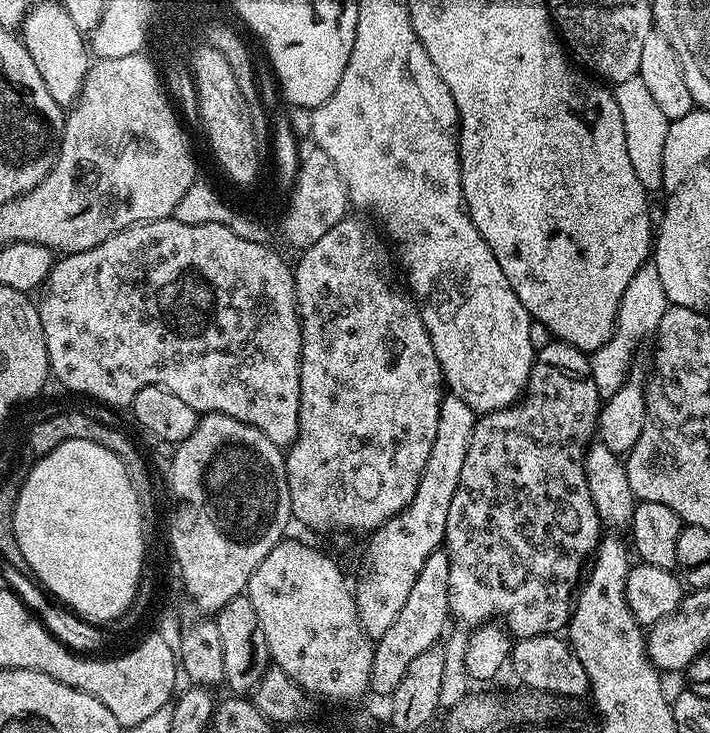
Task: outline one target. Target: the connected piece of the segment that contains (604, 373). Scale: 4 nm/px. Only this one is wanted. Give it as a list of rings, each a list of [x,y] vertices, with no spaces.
[[[646,262],[635,272],[634,278],[626,286],[622,302],[619,303],[615,330],[612,332],[611,338],[589,357],[589,376],[594,382],[594,386],[597,387],[602,400],[612,397],[622,385],[627,383],[630,374],[628,368],[634,348],[646,334],[655,333],[657,324],[661,321],[662,314],[665,313],[667,307],[665,290],[662,288],[658,270],[653,263]]]

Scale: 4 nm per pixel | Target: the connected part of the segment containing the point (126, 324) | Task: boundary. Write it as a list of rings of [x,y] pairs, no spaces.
[[[175,218],[148,220],[144,224],[133,224],[132,227],[124,229],[124,231],[114,234],[110,238],[106,238],[101,244],[94,246],[90,250],[69,252],[61,255],[53,263],[47,281],[43,285],[43,292],[44,297],[38,300],[38,307],[40,309],[40,321],[42,322],[42,334],[46,338],[48,366],[54,380],[57,380],[62,387],[69,388],[72,392],[81,392],[84,396],[93,396],[94,399],[101,400],[104,404],[124,404],[124,406],[128,406],[131,405],[134,394],[138,394],[138,390],[142,390],[146,386],[158,386],[159,388],[170,390],[170,394],[178,394],[178,398],[182,398],[182,402],[186,402],[186,406],[190,406],[198,414],[207,414],[209,412],[226,414],[230,418],[238,418],[238,422],[246,422],[250,426],[262,430],[262,434],[266,434],[266,438],[270,438],[270,442],[274,442],[281,450],[287,449],[296,440],[296,435],[298,434],[298,406],[300,405],[300,313],[296,310],[296,287],[294,286],[293,265],[291,263],[287,264],[272,249],[272,246],[259,244],[258,242],[246,242],[246,238],[238,238],[238,234],[234,234],[234,230],[230,230],[221,224],[187,224]]]

